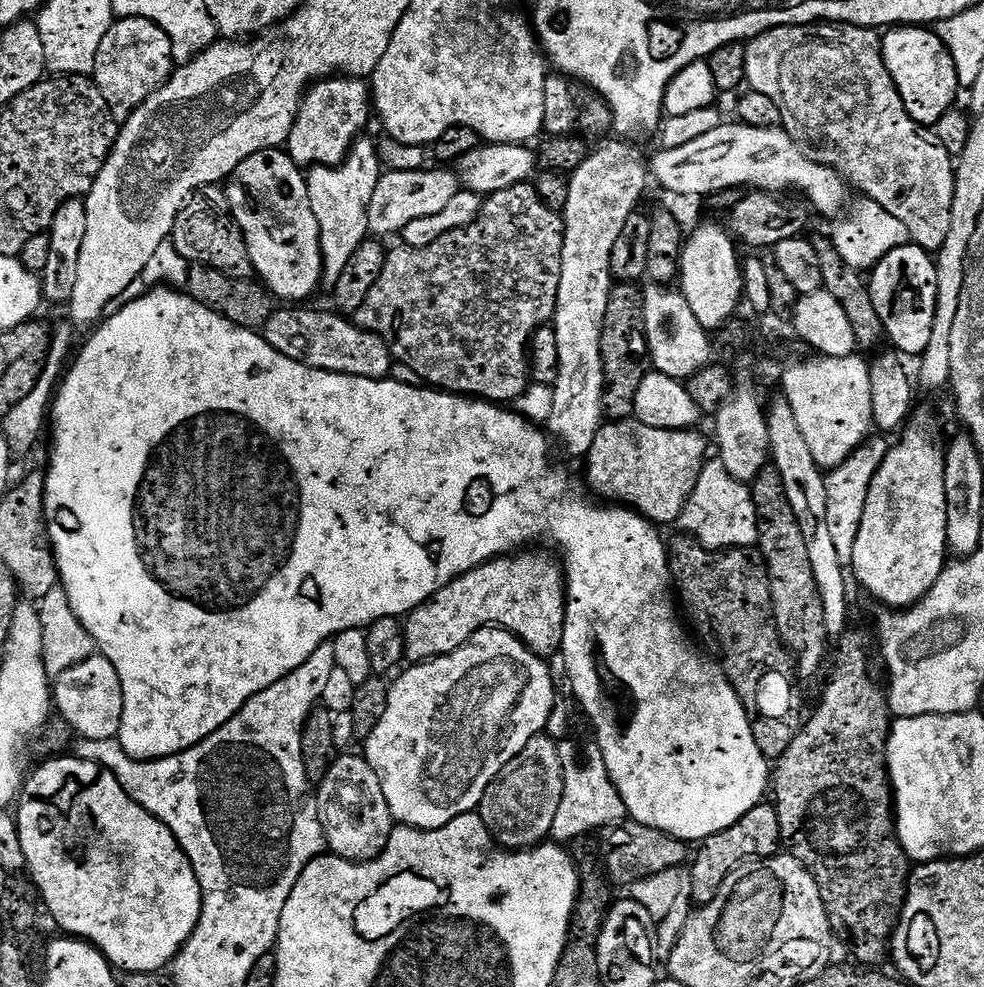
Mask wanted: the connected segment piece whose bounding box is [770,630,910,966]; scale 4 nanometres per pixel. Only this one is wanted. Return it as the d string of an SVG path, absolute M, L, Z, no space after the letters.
M848 630L835 641L834 656L836 661L832 664L832 677L824 688L824 697L816 708L812 717L807 717L806 723L796 733L794 742L786 746L786 754L782 754L774 764L774 775L770 784L776 788L774 807L780 823L780 838L787 855L794 857L816 880L828 921L832 927L832 935L837 941L845 940L848 948L857 956L859 963L864 966L880 966L883 960L890 956L890 941L900 924L900 916L904 913L904 903L908 900L908 877L910 875L910 861L906 850L900 844L896 833L896 817L894 815L894 797L892 795L892 779L888 776L888 735L892 733L894 717L888 706L888 697L885 689L872 677L872 664L868 661L868 636L864 632Z

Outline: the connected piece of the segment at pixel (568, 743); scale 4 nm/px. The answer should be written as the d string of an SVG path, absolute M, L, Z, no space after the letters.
M567 738L559 741L564 789L562 803L558 806L558 814L551 827L551 839L556 842L571 842L579 836L595 833L601 828L629 819L626 802L622 802L606 770L606 762L602 758L599 744L575 744L573 740Z

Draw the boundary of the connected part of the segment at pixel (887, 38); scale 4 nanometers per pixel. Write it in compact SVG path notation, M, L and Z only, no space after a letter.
M896 26L883 33L882 47L886 70L890 70L890 78L894 78L894 86L910 118L925 126L935 126L938 118L942 118L942 114L946 114L946 110L950 110L957 103L956 91L961 91L962 88L954 66L954 58L942 42L942 38L938 38L935 31L928 26Z

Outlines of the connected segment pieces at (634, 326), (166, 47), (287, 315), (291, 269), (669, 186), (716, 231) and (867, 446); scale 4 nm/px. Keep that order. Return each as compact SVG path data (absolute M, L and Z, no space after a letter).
M613 283L608 295L606 318L602 318L602 354L604 355L604 393L602 406L609 421L627 420L634 413L634 397L646 371L636 361L632 344L641 343L644 332L644 294L636 284Z
M141 14L113 21L106 37L102 38L102 43L98 46L92 79L102 90L112 116L118 122L123 122L145 96L156 92L169 79L173 71L174 61L169 35Z
M280 306L270 314L264 323L262 335L274 350L286 354L294 362L309 364L323 372L343 376L361 376L371 380L383 380L394 367L392 352L378 334L365 332L351 319L335 311L315 312L308 306Z
M267 148L258 154L250 154L250 158L241 162L228 177L226 195L234 218L244 232L252 271L258 277L259 283L263 284L277 301L307 301L304 299L314 295L316 287L321 287L324 263L318 220L314 218L314 210L310 206L308 181L301 165L295 164L287 151L278 148Z
M721 122L718 130L702 134L702 138L686 142L686 146L657 151L657 156L650 160L651 179L676 196L701 198L713 196L726 188L777 194L787 193L789 188L792 194L804 192L803 199L824 216L839 217L845 211L844 203L848 200L850 188L844 177L825 164L806 158L804 149L794 143L791 134L783 127L755 128L739 122L731 123Z
M716 224L702 225L693 236L691 233L687 237L680 253L679 291L694 310L698 322L707 330L722 327L735 314L745 295L741 257L736 257L733 237L721 228Z
M876 434L865 440L826 476L830 535L834 537L834 546L840 563L845 566L851 565L854 558L854 542L858 538L858 526L862 526L862 510L866 510L866 494L870 490L870 482L874 482L874 474L878 474L878 466L882 466L890 447L889 441L883 439L887 440L883 435Z

